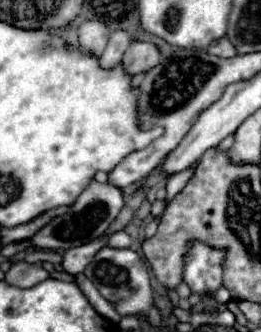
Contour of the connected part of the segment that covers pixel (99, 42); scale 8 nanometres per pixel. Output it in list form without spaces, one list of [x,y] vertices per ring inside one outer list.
[[[85,21],[83,25],[79,25],[77,33],[79,33],[79,47],[91,53],[93,57],[99,57],[103,53],[111,35],[109,27],[101,21]]]

